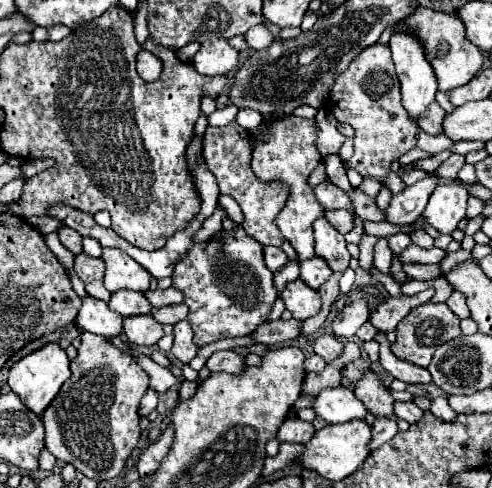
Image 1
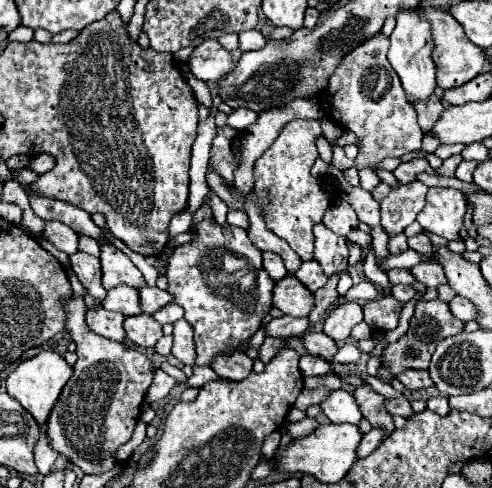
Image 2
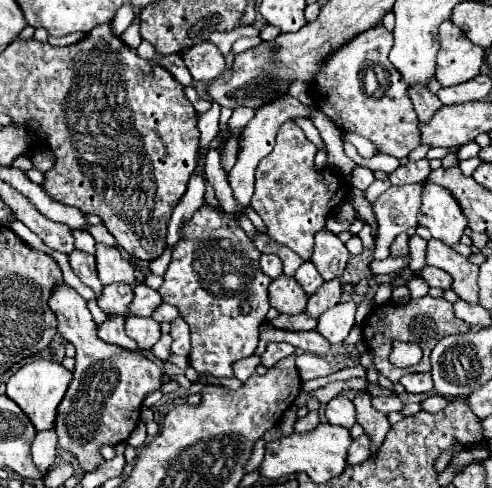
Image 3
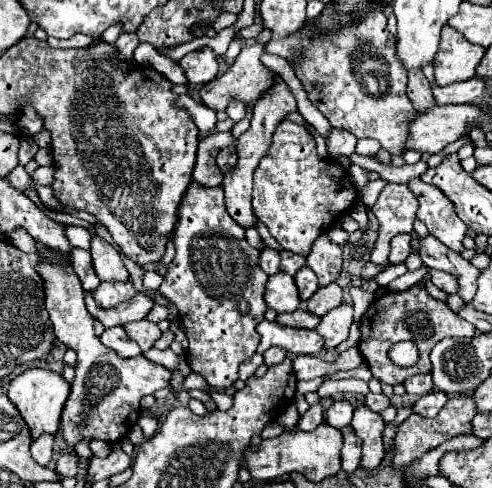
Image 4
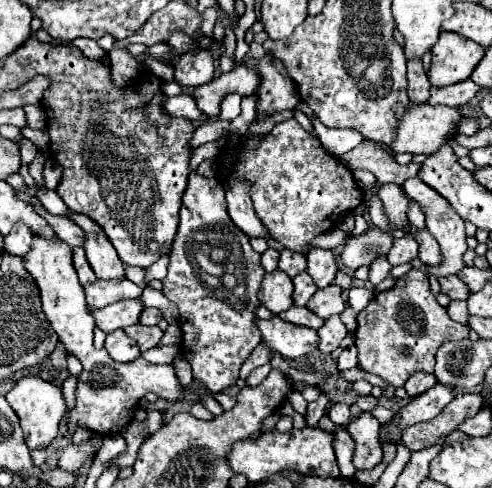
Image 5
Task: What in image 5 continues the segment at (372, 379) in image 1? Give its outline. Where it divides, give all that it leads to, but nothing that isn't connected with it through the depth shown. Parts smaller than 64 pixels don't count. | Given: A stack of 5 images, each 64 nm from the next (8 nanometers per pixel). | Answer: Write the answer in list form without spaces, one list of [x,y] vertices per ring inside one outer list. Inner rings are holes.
[[[360,412],[348,424],[348,432],[356,442],[354,466],[358,470],[372,470],[382,460],[380,422],[370,412]]]

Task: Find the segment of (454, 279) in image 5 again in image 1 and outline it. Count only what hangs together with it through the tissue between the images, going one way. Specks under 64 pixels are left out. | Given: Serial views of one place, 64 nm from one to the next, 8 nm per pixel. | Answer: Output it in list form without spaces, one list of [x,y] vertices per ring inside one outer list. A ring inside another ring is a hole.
[[[404,264],[404,272],[414,280],[432,280],[440,276],[440,266],[438,264]]]

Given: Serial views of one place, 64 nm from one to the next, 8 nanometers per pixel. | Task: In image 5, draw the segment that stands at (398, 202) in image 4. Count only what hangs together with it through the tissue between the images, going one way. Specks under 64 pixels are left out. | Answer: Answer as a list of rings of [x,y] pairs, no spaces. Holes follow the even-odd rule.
[[[384,184],[378,190],[378,198],[382,200],[382,208],[384,214],[388,218],[388,224],[404,230],[408,234],[410,230],[410,222],[408,222],[408,210],[410,210],[410,198],[404,194],[402,186],[398,184]],[[380,254],[376,260],[372,260],[372,264],[370,264],[370,282],[374,284],[374,286],[378,286],[386,276],[388,276],[388,272],[390,272],[390,262],[386,260],[386,256],[384,254]]]

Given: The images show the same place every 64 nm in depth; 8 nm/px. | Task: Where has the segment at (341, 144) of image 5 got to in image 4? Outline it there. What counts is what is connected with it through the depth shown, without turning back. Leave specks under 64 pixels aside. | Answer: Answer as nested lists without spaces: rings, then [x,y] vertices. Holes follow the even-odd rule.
[[[332,130],[328,136],[328,154],[336,156],[336,154],[344,154],[344,156],[352,156],[356,148],[356,138],[350,132],[344,130]]]

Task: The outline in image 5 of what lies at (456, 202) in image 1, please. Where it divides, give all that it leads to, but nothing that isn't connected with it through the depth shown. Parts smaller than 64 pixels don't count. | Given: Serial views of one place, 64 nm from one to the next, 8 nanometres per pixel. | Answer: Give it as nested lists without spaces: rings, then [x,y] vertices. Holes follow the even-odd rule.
[[[408,178],[404,184],[402,184],[404,192],[408,192],[408,196],[412,200],[416,200],[426,216],[426,228],[430,230],[430,234],[438,240],[440,248],[442,248],[442,256],[444,256],[444,264],[437,267],[425,267],[424,270],[434,276],[448,276],[448,274],[456,274],[460,268],[464,268],[464,262],[462,262],[462,254],[468,250],[466,246],[466,224],[464,220],[460,220],[460,216],[456,216],[456,212],[452,212],[452,206],[448,204],[448,200],[444,200],[444,196],[440,196],[434,188],[428,188],[428,184],[424,184],[420,178]]]

